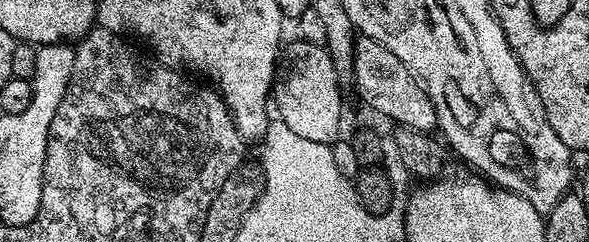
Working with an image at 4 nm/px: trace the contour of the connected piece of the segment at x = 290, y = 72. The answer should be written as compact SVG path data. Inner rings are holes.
M295 38L291 45L286 45L285 60L287 65L282 65L277 79L273 85L273 104L279 107L278 119L289 130L294 130L300 138L309 138L313 142L322 144L334 144L340 139L339 123L343 120L343 94L339 90L341 81L337 70L333 66L333 58L328 54L326 47L322 44L310 44L302 38Z

